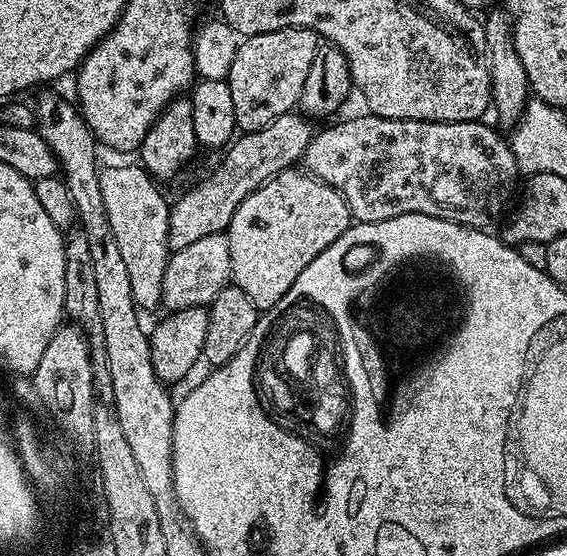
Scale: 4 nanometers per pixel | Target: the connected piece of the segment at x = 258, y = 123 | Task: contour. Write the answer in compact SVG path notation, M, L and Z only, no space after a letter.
M300 27L253 32L239 44L236 59L232 59L232 71L225 81L232 87L232 107L236 110L236 123L242 133L255 133L280 119L280 115L295 112L304 91L308 67L312 67L319 44L317 33Z

